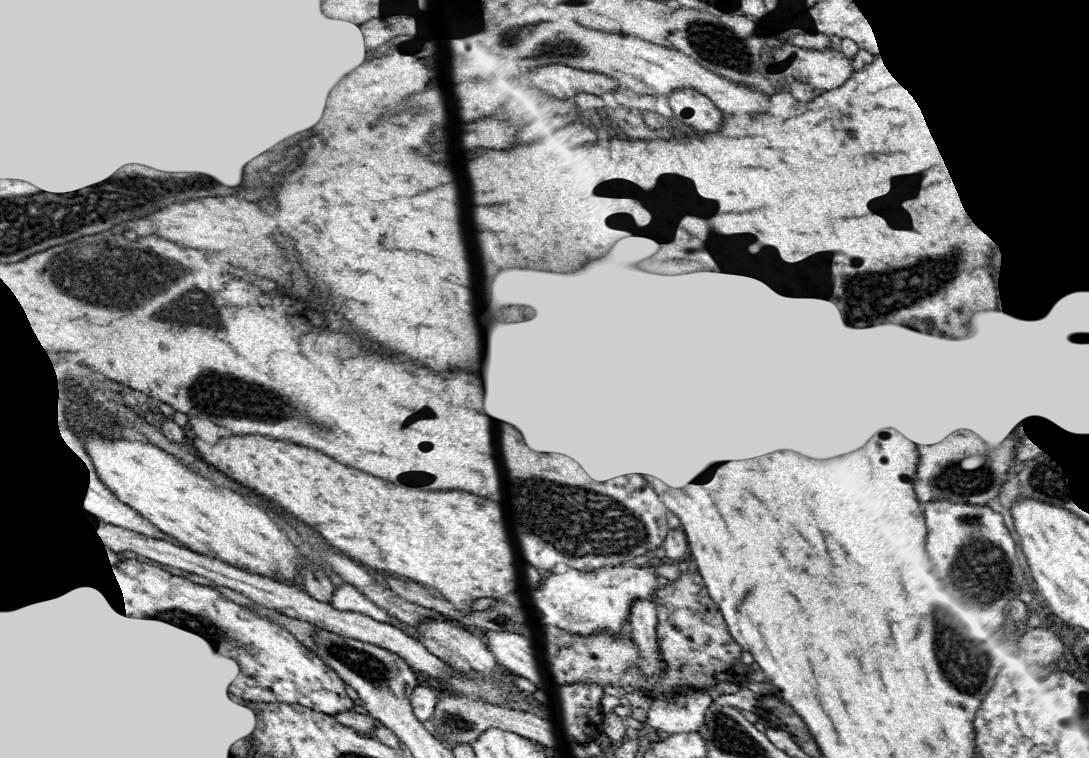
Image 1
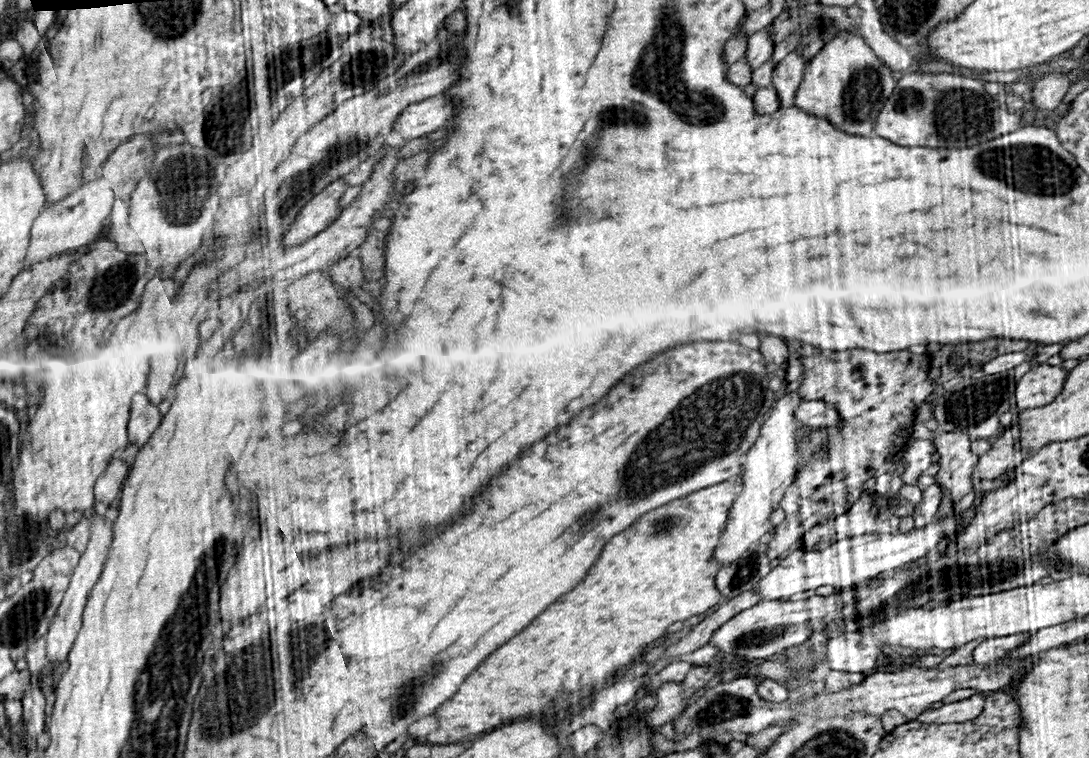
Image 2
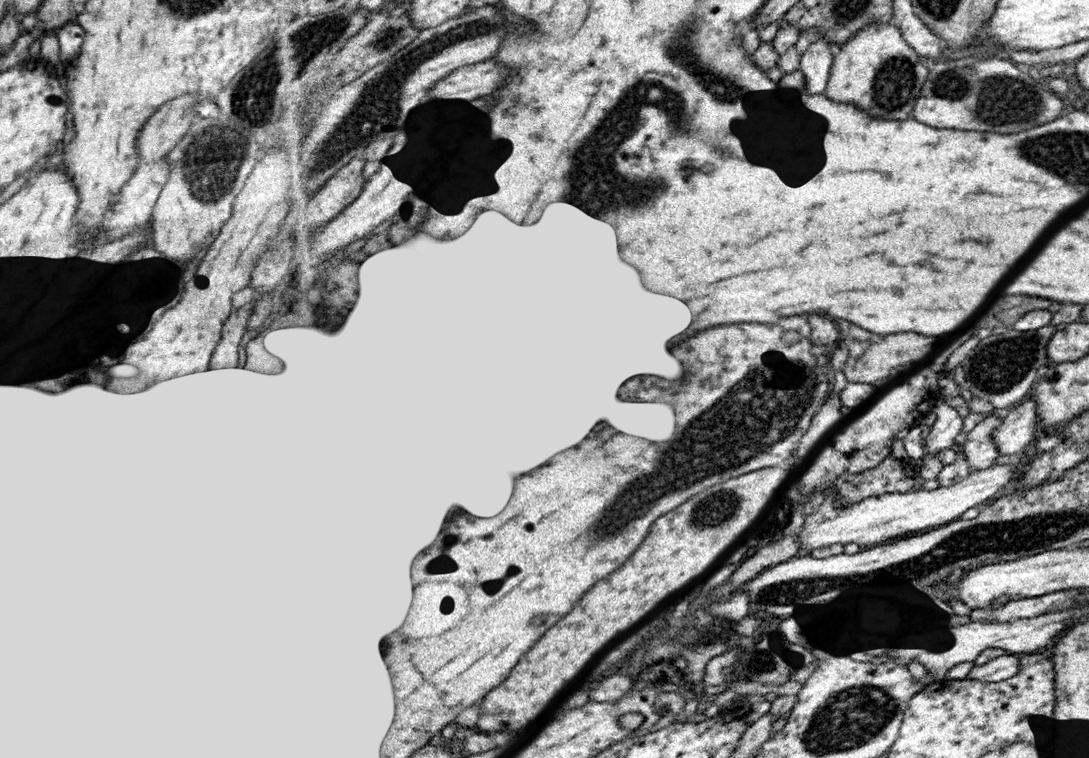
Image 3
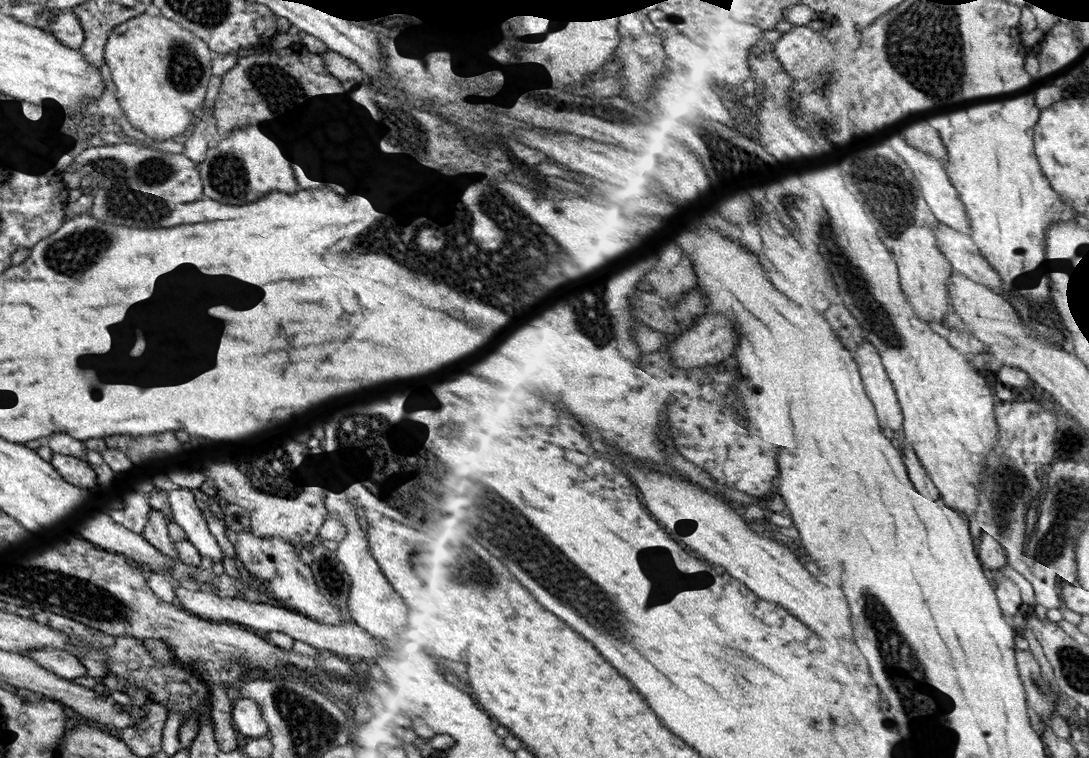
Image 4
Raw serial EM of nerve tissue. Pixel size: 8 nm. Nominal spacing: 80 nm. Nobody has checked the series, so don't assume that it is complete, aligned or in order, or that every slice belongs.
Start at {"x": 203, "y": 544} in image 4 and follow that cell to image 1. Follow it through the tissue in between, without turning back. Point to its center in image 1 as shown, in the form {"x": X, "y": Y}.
{"x": 670, "y": 719}

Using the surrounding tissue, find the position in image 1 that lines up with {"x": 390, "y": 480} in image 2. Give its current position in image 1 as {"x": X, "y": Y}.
{"x": 408, "y": 268}

